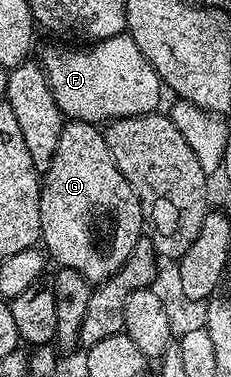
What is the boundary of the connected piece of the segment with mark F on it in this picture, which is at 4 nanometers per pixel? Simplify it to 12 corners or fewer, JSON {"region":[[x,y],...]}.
{"region":[[128,35],[39,56],[66,118],[154,112],[161,77]]}

